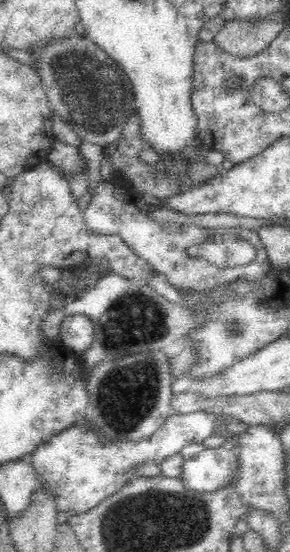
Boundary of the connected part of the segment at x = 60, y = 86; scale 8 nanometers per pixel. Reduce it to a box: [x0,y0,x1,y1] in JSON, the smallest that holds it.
[26,34,137,145]

